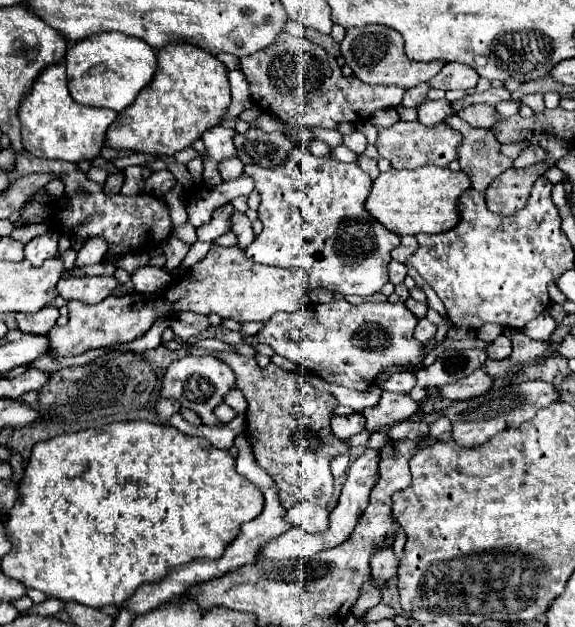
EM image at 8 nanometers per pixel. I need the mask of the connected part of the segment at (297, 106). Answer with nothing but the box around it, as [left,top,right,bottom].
[241,32,405,146]

